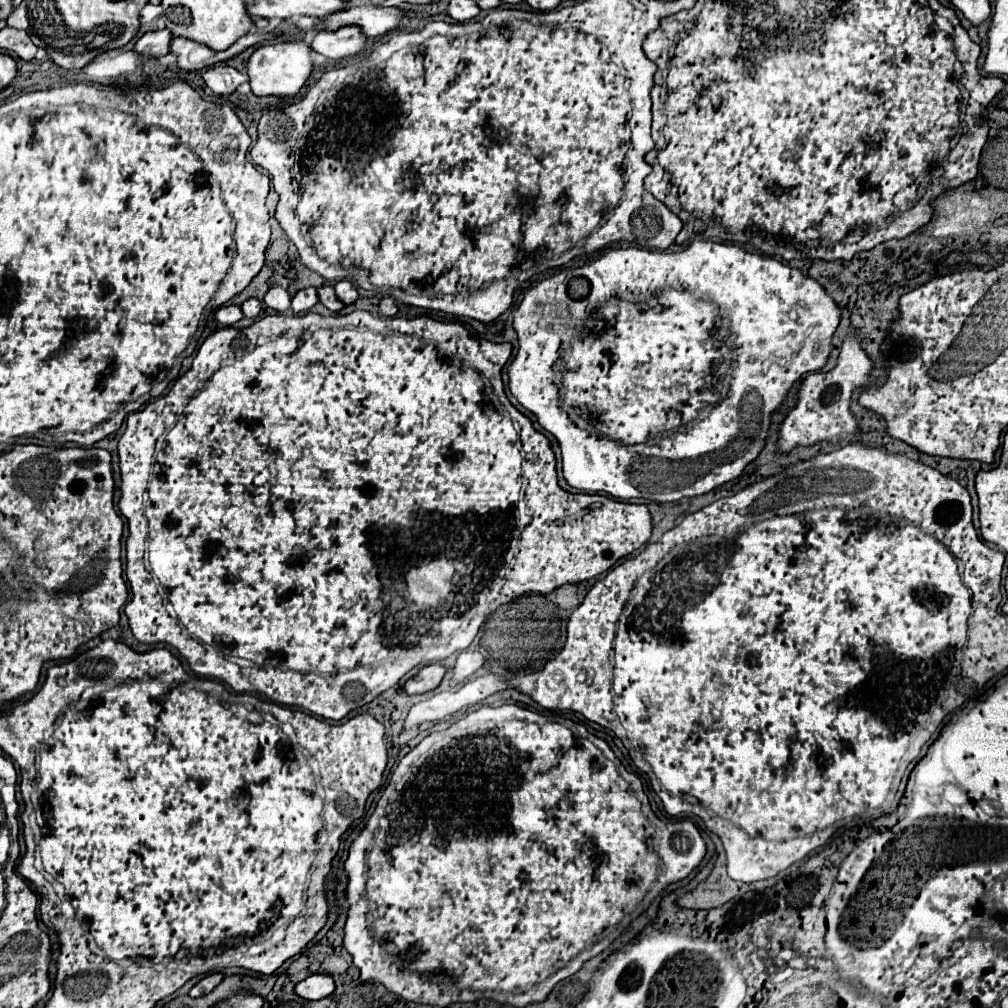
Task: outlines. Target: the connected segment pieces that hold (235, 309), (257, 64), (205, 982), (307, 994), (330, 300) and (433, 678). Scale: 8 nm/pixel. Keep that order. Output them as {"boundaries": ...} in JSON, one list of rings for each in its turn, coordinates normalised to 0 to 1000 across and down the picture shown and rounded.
{"boundaries":[[[[220,303],[216,309],[214,309],[214,316],[220,320],[220,322],[232,322],[234,318],[238,318],[242,313],[240,313],[240,307],[236,303]]],[[[278,41],[256,47],[248,61],[246,61],[246,74],[248,74],[248,86],[252,94],[274,94],[274,96],[292,96],[306,80],[312,61],[310,61],[310,47],[306,41]]],[[[208,965],[208,967],[202,967],[190,981],[188,981],[188,989],[198,989],[198,987],[204,987],[204,985],[208,985],[218,973],[220,973],[220,965]]],[[[312,965],[294,977],[294,985],[308,993],[327,989],[331,985],[331,981],[333,981],[331,971],[329,971],[329,967],[323,967],[323,965]]],[[[321,283],[321,285],[317,285],[317,287],[313,287],[315,289],[315,295],[317,295],[317,301],[321,303],[321,305],[325,305],[327,309],[337,309],[341,303],[335,299],[335,295],[331,293],[331,285],[327,285],[327,283]]],[[[431,658],[431,660],[423,660],[419,662],[411,674],[407,674],[403,680],[401,680],[401,686],[405,689],[415,689],[415,688],[423,688],[423,686],[429,686],[435,682],[435,678],[438,676],[442,664],[437,660],[437,658]]]]}

